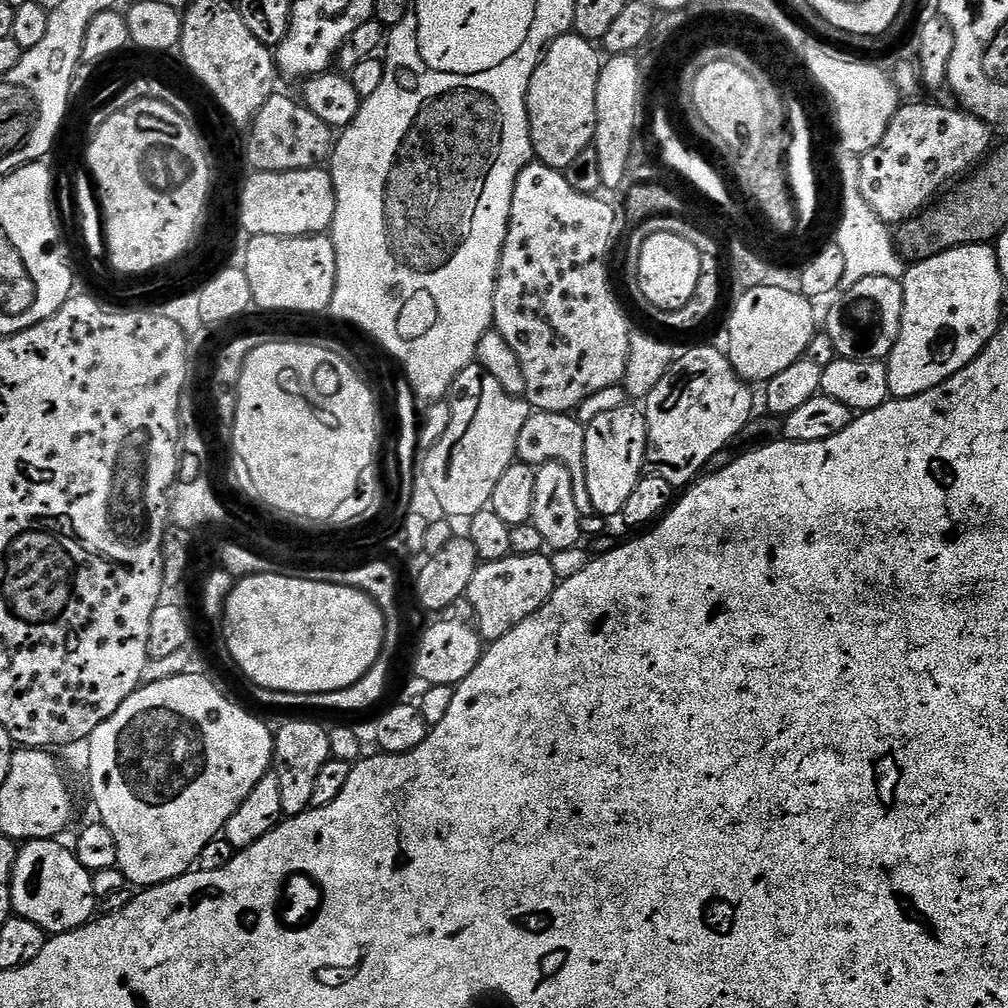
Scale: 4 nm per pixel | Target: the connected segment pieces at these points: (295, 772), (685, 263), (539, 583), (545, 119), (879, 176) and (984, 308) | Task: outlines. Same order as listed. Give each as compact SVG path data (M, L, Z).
M315 719L292 720L274 732L274 770L278 774L278 782L282 786L282 808L284 816L297 816L312 807L314 798L314 782L322 771L322 766L332 759L330 750L329 729L315 724Z
M652 232L644 240L644 245L640 248L640 257L636 260L636 276L640 279L640 292L653 304L653 309L662 312L673 312L690 298L694 298L694 290L698 290L698 278L702 274L702 262L700 261L700 251L691 242L687 235L676 232Z
M511 555L501 560L481 563L476 569L466 593L467 603L472 603L476 615L474 627L485 641L491 642L510 634L514 626L526 622L556 591L558 581L554 566L547 555Z
M575 34L559 36L557 40L548 45L540 65L534 70L528 87L528 121L532 135L532 151L535 159L541 164L551 168L566 169L582 150L593 147L596 138L596 115L598 106L598 78L602 63L601 53L596 53L597 45L593 41Z
M905 103L894 114L886 134L882 134L882 142L860 157L860 193L885 224L899 226L923 212L941 189L963 177L989 155L993 129L969 112L953 108Z
M991 243L987 244L967 244L961 248L951 248L942 254L938 254L929 260L915 261L904 273L902 279L904 286L904 305L902 306L902 330L898 334L898 342L894 342L894 350L888 355L886 361L888 365L888 377L890 378L889 397L894 400L905 400L906 398L914 398L918 394L922 394L926 390L930 390L934 386L938 386L942 382L946 382L952 376L958 373L971 362L978 353L992 341L994 334L1000 328L1002 317L1000 311L1004 308L1004 292L1006 285L1002 282L1002 274L998 270L998 258L996 257L995 247Z

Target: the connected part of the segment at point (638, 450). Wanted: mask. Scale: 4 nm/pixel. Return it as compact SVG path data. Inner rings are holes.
M625 406L618 410L610 410L610 414L601 414L585 427L586 434L586 487L590 490L590 502L594 502L594 510L605 518L619 517L626 506L626 498L630 498L634 486L638 486L642 473L646 468L648 455L648 423L644 420L643 411L639 407Z

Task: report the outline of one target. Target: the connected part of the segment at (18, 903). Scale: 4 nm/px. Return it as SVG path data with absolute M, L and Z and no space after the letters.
M59 839L30 840L16 853L16 865L12 871L12 910L15 915L34 922L44 932L72 932L93 919L98 912L98 898L94 894L92 873L78 862L71 847L63 848Z

